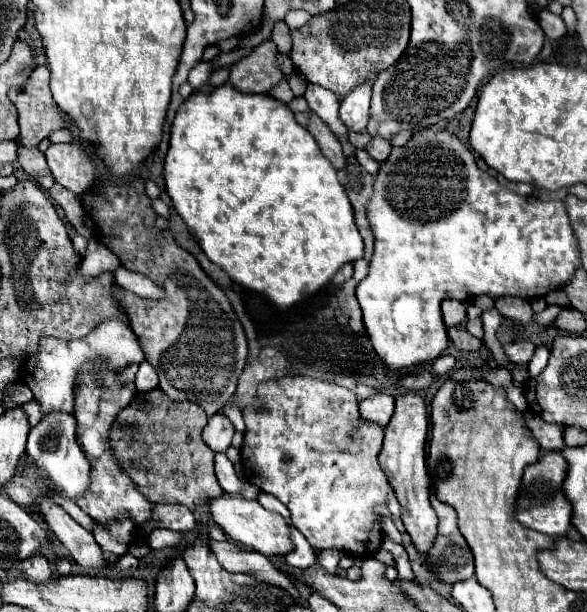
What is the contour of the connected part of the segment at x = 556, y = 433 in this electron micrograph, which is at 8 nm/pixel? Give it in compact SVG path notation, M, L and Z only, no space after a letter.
M526 413L526 427L532 431L534 439L540 443L542 449L546 449L546 451L560 451L564 447L562 425L548 423L542 417L538 417L538 415Z

